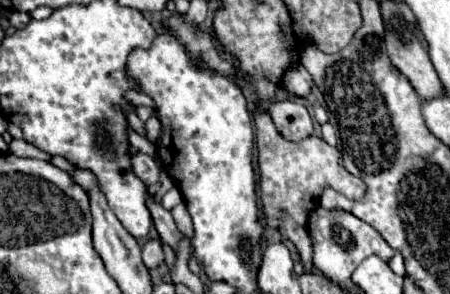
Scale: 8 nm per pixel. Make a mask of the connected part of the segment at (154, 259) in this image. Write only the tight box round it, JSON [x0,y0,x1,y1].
[143,240,163,270]

